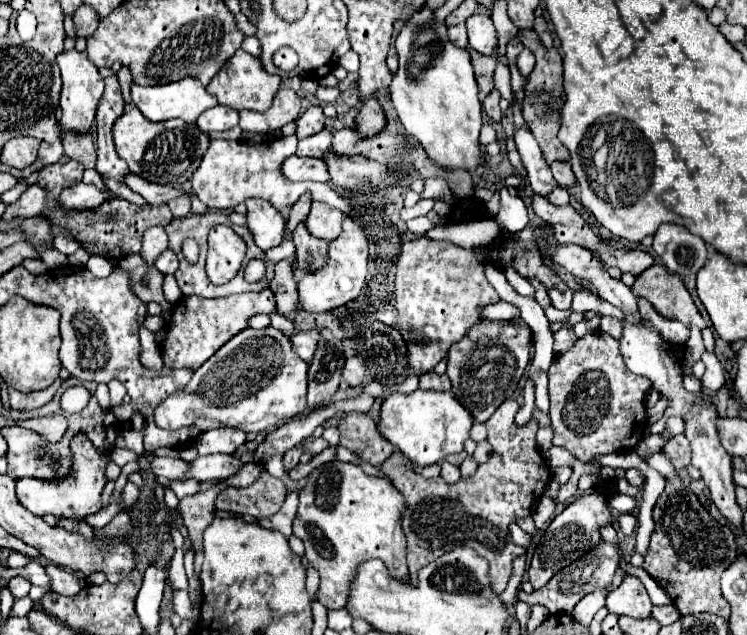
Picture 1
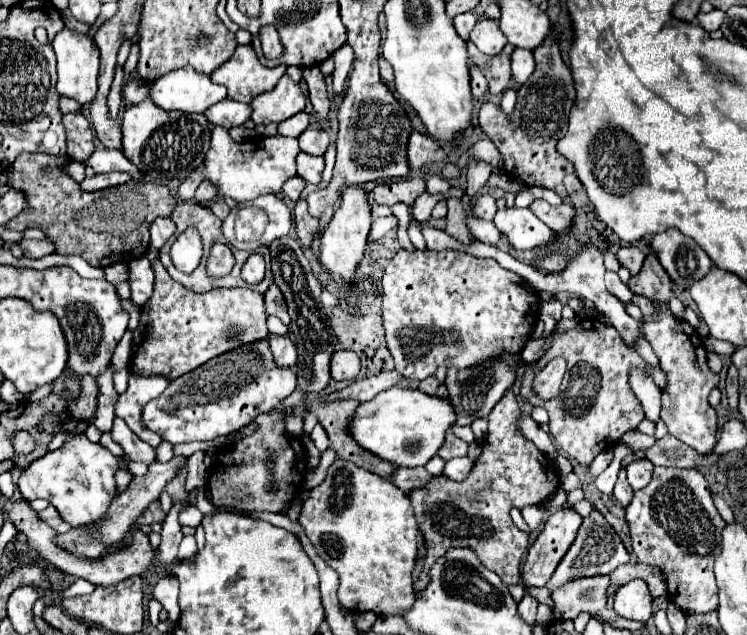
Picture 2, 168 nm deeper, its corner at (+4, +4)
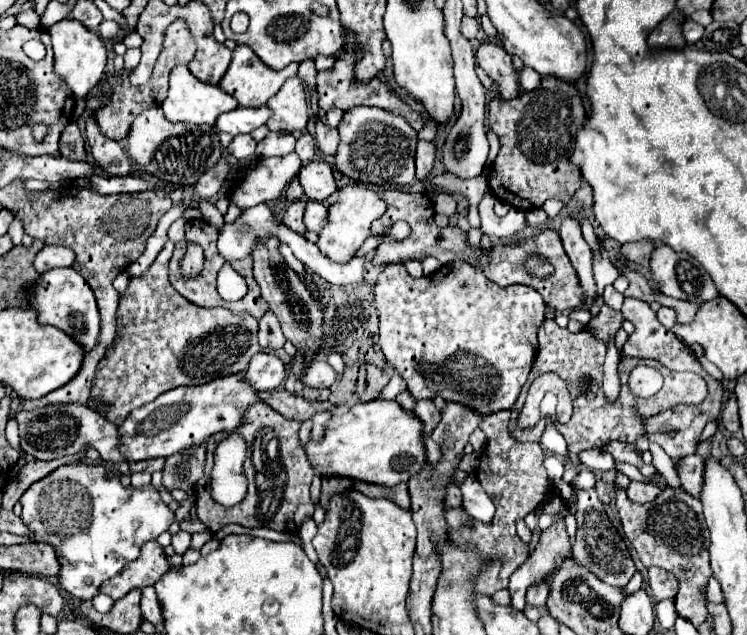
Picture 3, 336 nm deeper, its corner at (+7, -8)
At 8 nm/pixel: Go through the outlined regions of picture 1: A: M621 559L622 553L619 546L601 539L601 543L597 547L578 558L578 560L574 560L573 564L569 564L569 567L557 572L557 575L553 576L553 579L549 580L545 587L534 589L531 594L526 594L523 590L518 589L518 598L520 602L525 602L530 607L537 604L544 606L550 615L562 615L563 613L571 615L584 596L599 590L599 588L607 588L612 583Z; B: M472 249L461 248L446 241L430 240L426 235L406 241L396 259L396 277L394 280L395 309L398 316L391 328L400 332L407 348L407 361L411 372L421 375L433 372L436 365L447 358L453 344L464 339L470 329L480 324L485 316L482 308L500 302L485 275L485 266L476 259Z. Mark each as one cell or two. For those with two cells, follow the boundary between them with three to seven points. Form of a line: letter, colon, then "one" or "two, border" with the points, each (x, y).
A: one
B: one

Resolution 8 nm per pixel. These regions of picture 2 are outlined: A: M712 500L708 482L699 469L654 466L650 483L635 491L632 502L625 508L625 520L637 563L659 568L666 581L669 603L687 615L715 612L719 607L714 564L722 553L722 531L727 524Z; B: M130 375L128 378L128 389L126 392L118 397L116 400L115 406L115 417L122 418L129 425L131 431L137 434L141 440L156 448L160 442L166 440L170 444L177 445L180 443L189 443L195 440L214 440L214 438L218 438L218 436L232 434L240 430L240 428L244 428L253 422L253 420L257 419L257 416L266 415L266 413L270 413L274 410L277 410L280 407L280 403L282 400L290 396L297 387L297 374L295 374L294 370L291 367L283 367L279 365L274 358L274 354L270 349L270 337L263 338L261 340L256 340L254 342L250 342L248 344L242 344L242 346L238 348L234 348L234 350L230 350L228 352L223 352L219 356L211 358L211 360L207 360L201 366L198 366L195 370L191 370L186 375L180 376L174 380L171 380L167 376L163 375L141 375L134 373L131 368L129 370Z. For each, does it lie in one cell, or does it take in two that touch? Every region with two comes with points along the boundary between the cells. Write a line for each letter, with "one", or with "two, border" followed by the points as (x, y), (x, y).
A: one
B: two, border (171, 381), (141, 410), (141, 421), (143, 424), (153, 430), (163, 440)

